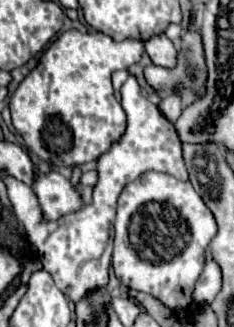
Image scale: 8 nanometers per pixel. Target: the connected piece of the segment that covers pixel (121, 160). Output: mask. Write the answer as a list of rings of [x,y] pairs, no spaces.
[[[129,74],[127,82],[121,88],[121,106],[127,114],[127,130],[123,138],[97,162],[99,180],[93,188],[93,202],[85,204],[77,212],[63,216],[53,226],[53,232],[37,246],[43,268],[53,276],[59,290],[75,304],[77,300],[83,300],[89,292],[107,290],[108,269],[114,246],[111,235],[115,206],[121,190],[147,170],[165,172],[179,180],[189,180],[181,154],[181,140],[175,132],[175,126],[167,118],[163,118],[157,106],[141,94],[141,86],[133,74]]]

